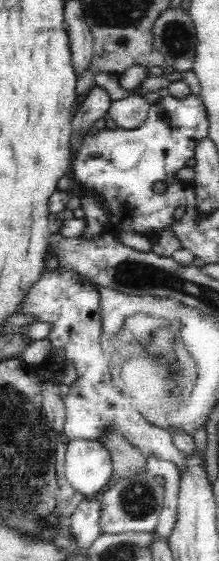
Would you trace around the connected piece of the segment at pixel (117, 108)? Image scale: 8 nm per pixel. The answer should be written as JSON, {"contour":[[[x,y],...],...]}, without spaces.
{"contour":[[[132,94],[124,99],[111,100],[107,116],[119,128],[131,130],[139,128],[147,120],[150,106],[145,97]]]}

